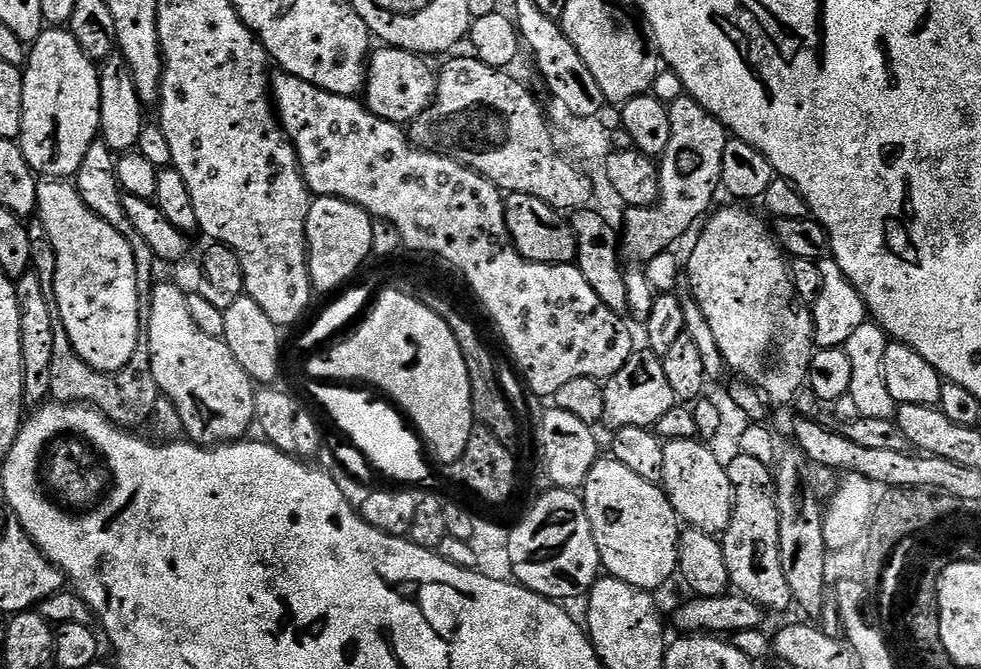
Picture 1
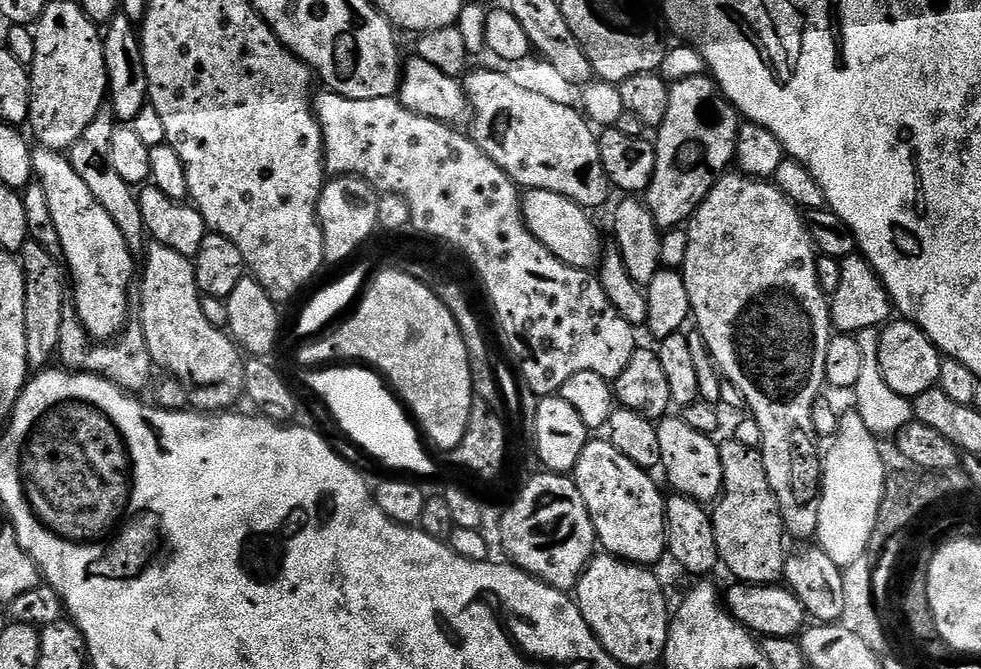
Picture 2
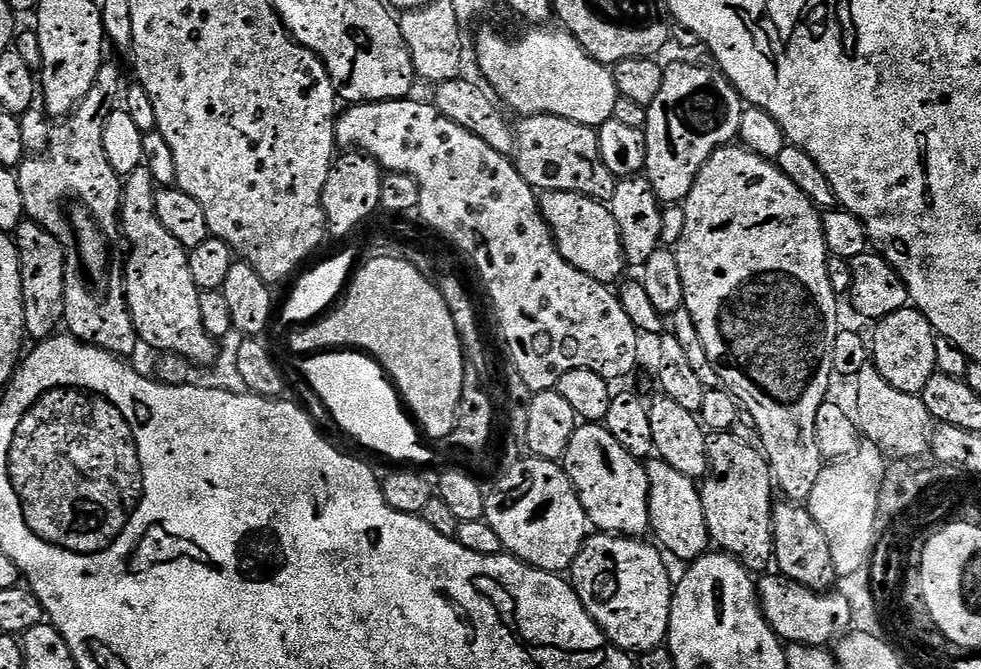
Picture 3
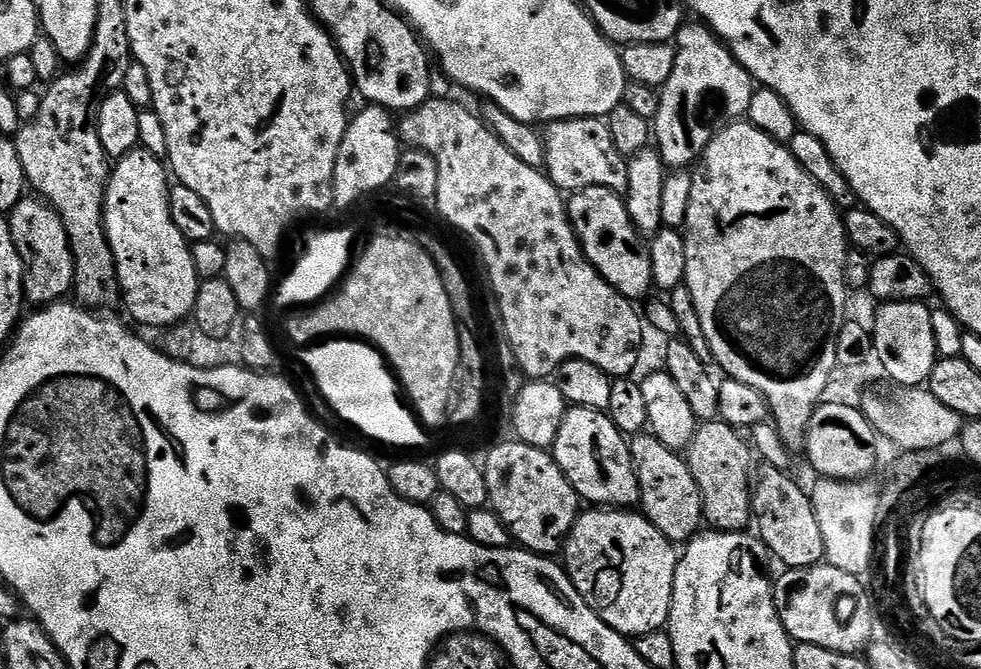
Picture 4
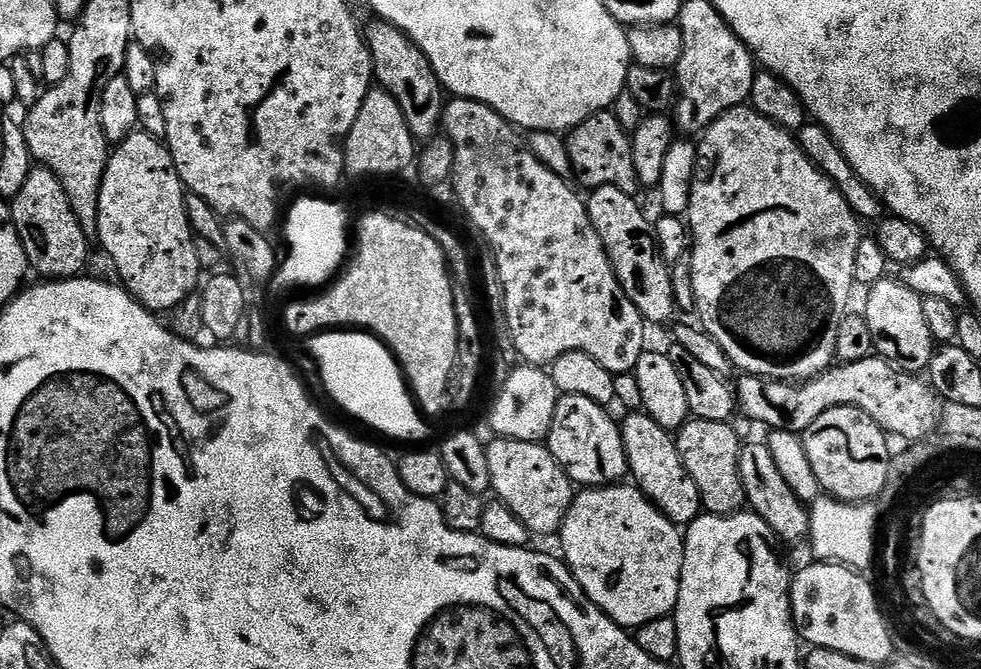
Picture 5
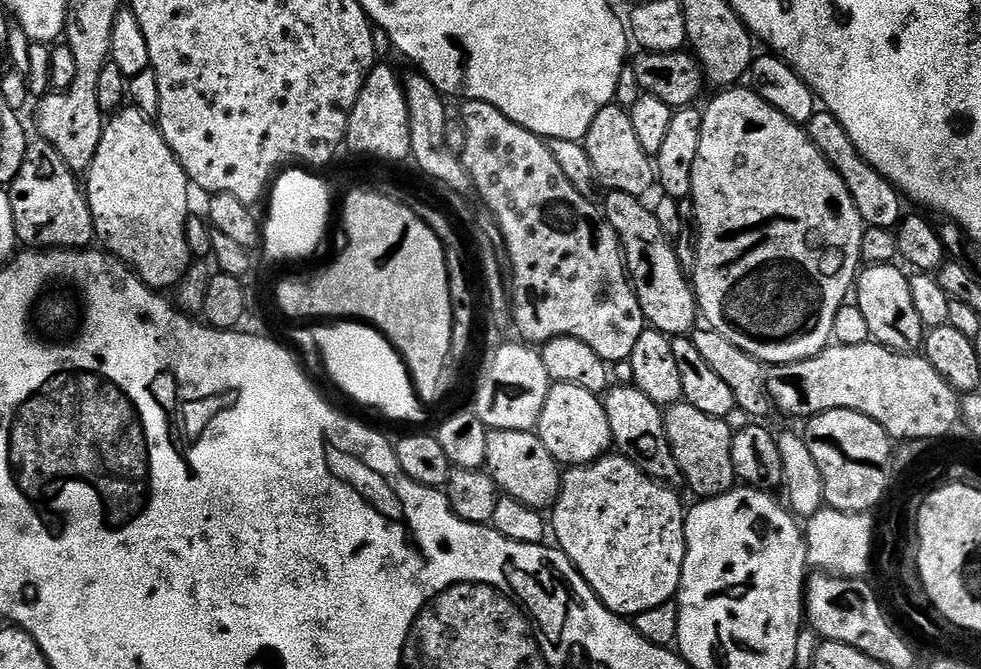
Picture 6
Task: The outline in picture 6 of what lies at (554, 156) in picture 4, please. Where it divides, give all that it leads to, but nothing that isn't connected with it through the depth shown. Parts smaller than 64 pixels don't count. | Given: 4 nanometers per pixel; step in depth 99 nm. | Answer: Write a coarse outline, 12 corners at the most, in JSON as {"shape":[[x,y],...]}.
{"shape":[[607,104],[586,137],[605,189],[644,198],[657,187],[631,115]]}

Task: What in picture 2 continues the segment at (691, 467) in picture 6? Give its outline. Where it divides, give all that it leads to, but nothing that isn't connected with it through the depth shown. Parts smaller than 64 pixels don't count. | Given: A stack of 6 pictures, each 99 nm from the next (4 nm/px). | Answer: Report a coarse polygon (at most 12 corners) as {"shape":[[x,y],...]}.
{"shape":[[759,447],[719,449],[720,564],[776,584],[786,533]]}

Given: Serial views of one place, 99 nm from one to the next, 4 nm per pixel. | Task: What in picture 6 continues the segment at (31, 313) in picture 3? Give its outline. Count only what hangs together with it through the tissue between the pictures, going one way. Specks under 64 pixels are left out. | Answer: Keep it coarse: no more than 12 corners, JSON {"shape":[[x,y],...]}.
{"shape":[[29,143],[10,185],[16,239],[87,249],[96,220],[54,145]]}

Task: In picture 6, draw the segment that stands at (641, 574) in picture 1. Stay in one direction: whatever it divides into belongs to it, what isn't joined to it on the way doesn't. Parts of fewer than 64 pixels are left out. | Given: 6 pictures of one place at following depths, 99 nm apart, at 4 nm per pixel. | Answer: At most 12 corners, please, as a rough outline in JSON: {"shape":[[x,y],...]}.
{"shape":[[553,383],[538,435],[564,466],[614,444],[603,399]]}

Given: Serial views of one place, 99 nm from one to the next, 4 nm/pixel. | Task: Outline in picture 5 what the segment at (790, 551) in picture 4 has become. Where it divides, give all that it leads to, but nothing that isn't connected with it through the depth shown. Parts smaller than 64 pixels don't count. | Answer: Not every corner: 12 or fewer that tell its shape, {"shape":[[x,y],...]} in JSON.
{"shape":[[745,443],[747,507],[781,541],[809,535],[809,509],[782,478],[767,443]]}

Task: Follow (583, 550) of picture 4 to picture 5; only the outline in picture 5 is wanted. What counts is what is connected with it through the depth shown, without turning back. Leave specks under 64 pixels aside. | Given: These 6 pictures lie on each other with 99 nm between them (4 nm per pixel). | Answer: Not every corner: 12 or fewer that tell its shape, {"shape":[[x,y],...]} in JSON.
{"shape":[[635,483],[577,491],[558,539],[619,628],[675,613],[684,532]]}

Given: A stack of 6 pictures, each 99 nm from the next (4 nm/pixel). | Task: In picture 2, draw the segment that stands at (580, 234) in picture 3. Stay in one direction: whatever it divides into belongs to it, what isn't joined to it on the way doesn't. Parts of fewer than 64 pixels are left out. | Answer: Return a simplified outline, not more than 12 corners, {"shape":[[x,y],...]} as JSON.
{"shape":[[530,188],[530,234],[571,268],[592,270],[602,243],[589,209]]}

